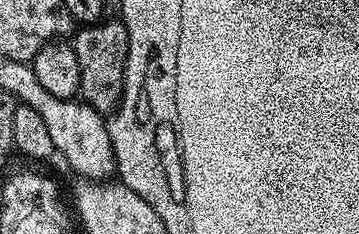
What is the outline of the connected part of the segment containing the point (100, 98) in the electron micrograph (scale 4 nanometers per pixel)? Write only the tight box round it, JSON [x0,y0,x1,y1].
[72,18,129,114]

